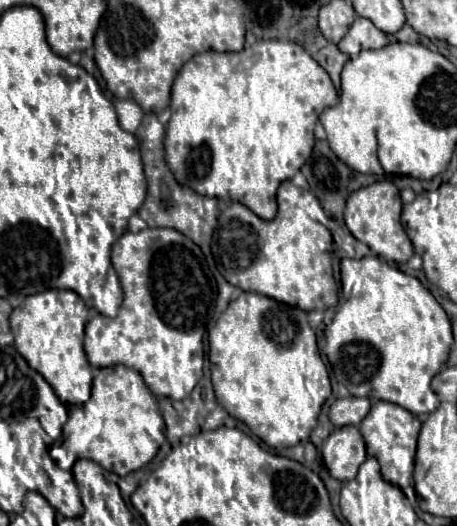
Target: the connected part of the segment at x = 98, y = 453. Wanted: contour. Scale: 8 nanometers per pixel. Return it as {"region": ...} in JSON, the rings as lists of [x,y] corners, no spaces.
{"region":[[[122,364],[96,369],[90,399],[81,405],[73,406],[69,413],[68,422],[62,430],[61,447],[52,447],[50,456],[55,463],[64,470],[71,470],[74,463],[81,458],[98,462],[105,471],[116,472],[118,476],[126,476],[144,464],[148,464],[154,454],[158,452],[160,444],[166,440],[164,435],[165,424],[158,404],[136,370],[128,370]]]}

